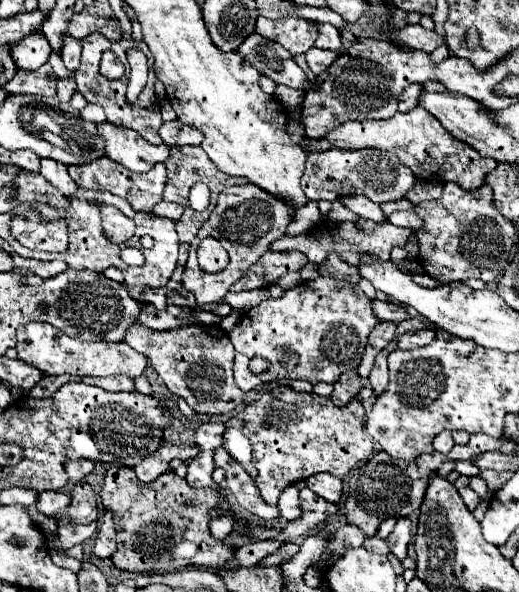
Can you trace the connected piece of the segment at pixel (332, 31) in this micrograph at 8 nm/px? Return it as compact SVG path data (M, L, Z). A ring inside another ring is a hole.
M317 23L317 27L319 27L319 37L315 41L315 47L341 51L341 33L339 33L339 29L329 25L329 23Z

